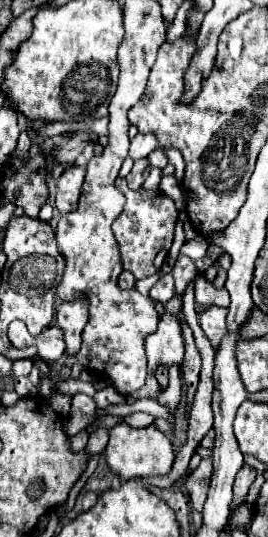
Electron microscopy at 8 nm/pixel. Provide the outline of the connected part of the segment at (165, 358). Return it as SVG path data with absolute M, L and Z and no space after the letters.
M163 311L159 317L159 327L155 333L147 335L145 339L149 371L155 373L159 365L181 363L185 353L185 341L181 335L181 317L169 311Z

